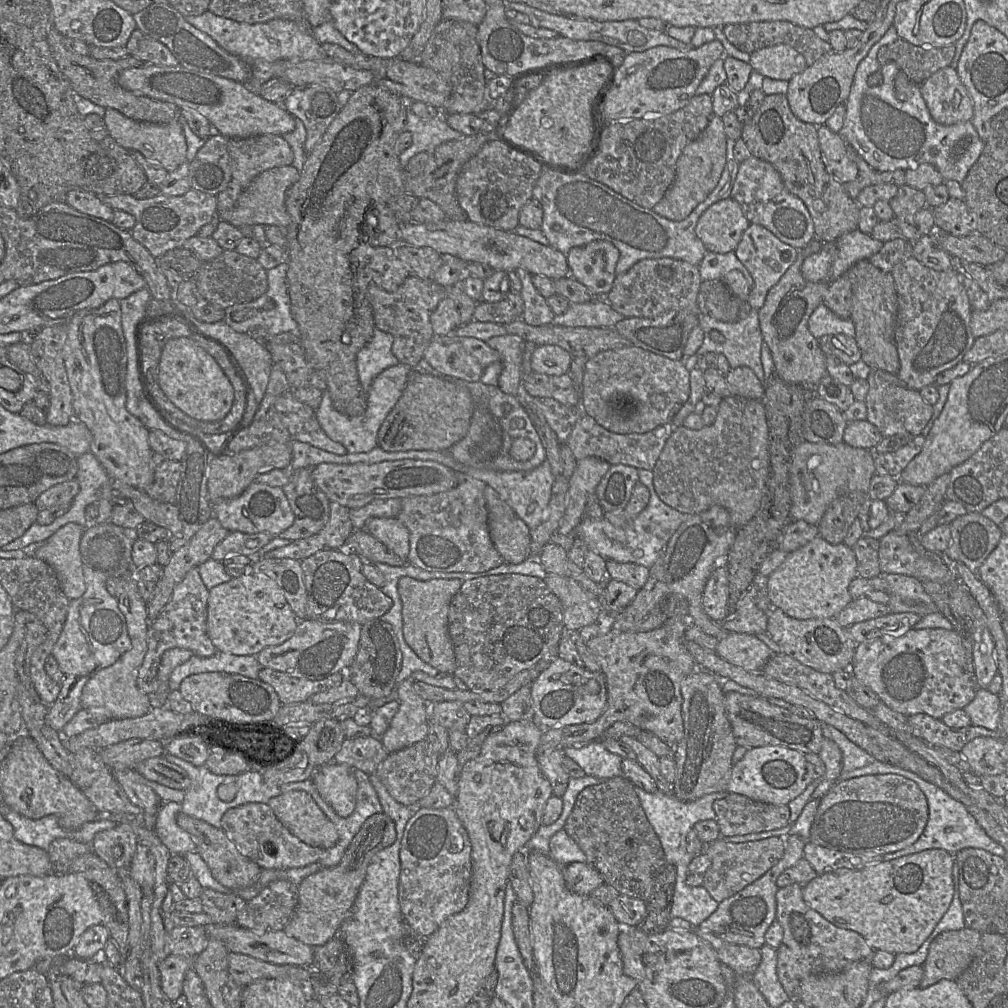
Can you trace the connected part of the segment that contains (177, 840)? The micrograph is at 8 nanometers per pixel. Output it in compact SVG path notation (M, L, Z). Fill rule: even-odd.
M161 802L158 809L154 831L171 854L184 855L195 851L196 844L187 835L187 831L177 824L177 816L182 812L178 802Z

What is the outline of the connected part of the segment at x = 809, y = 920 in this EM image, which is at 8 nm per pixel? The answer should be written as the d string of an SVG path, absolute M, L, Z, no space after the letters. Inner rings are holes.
M789 885L776 893L776 920L783 929L783 939L777 948L777 974L790 999L799 1000L800 983L809 975L837 974L847 970L859 961L870 961L875 952L858 933L839 928L809 907L803 899L802 886Z

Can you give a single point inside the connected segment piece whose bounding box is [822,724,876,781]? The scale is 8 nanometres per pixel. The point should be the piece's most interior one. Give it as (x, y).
(853, 757)

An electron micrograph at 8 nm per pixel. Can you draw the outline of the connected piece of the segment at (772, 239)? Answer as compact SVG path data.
M750 223L744 231L734 252L753 278L754 284L747 301L752 309L757 311L763 307L769 290L779 282L799 255L799 250L782 242L765 227L754 223Z

